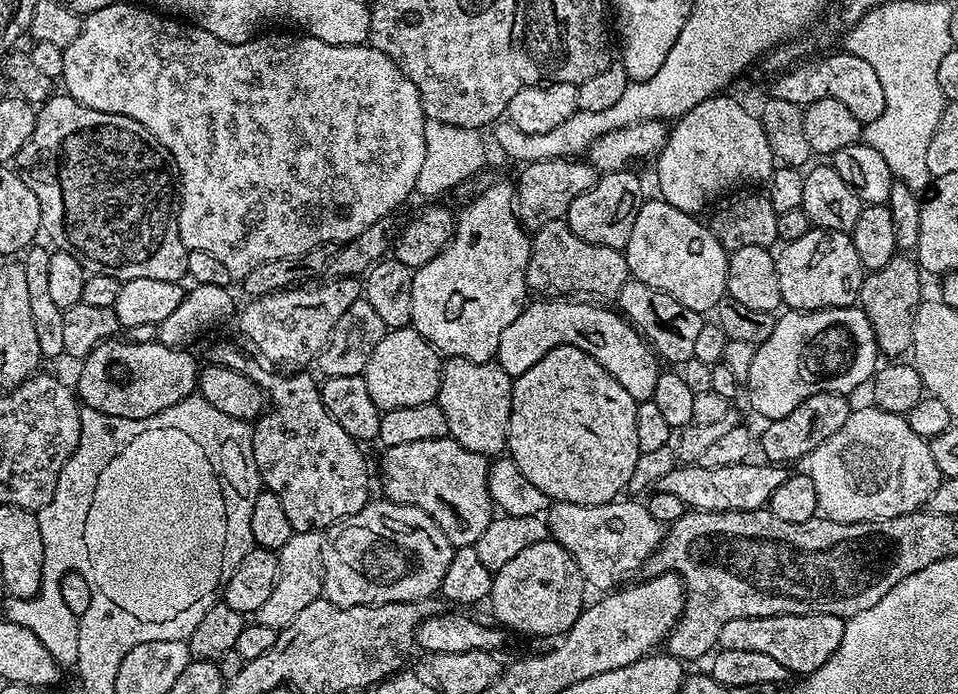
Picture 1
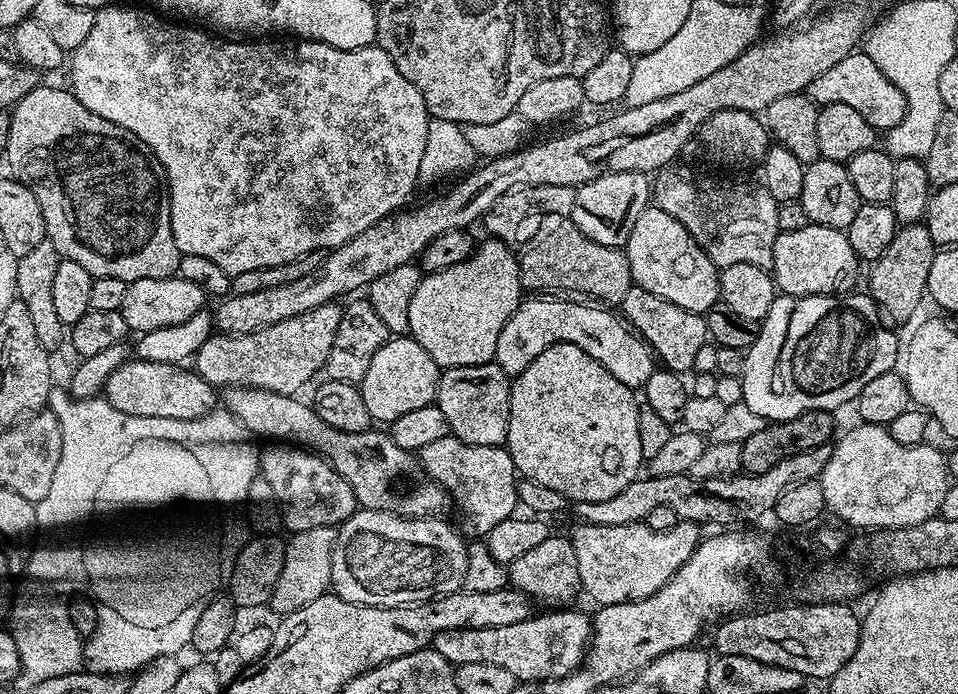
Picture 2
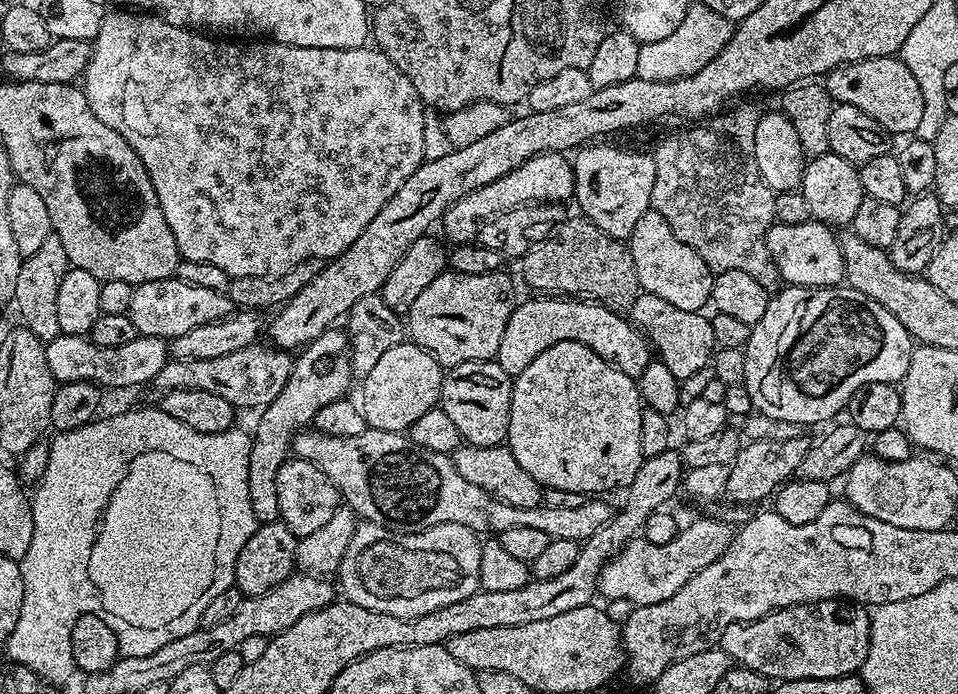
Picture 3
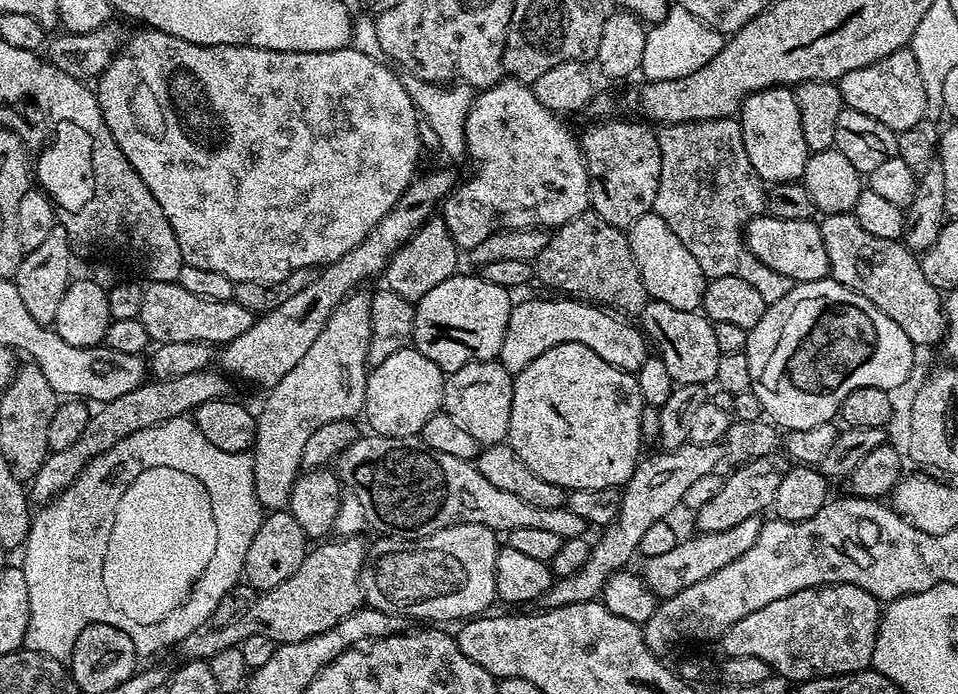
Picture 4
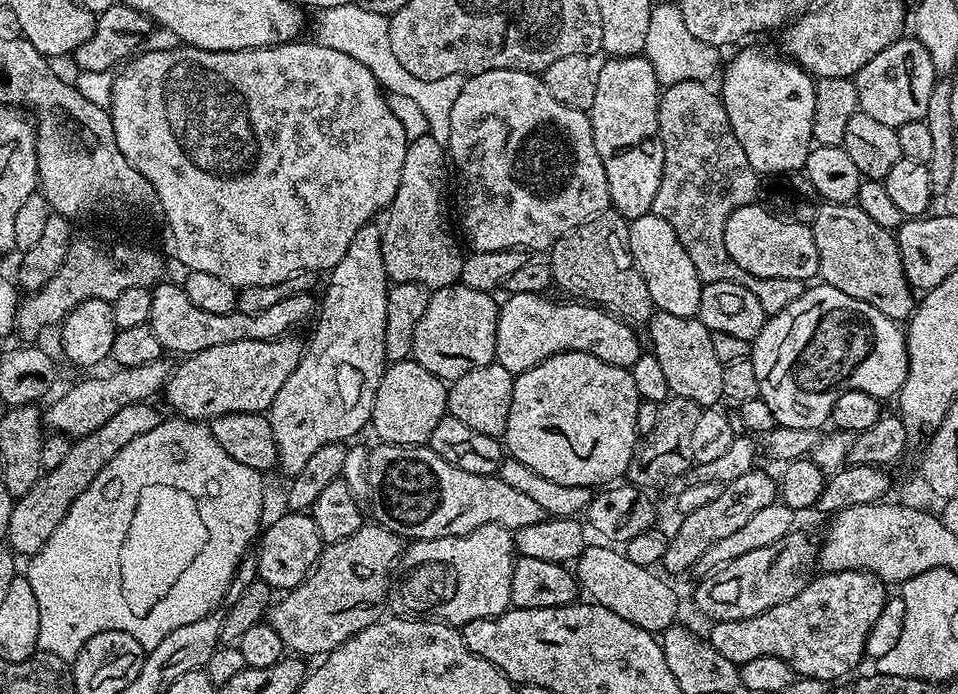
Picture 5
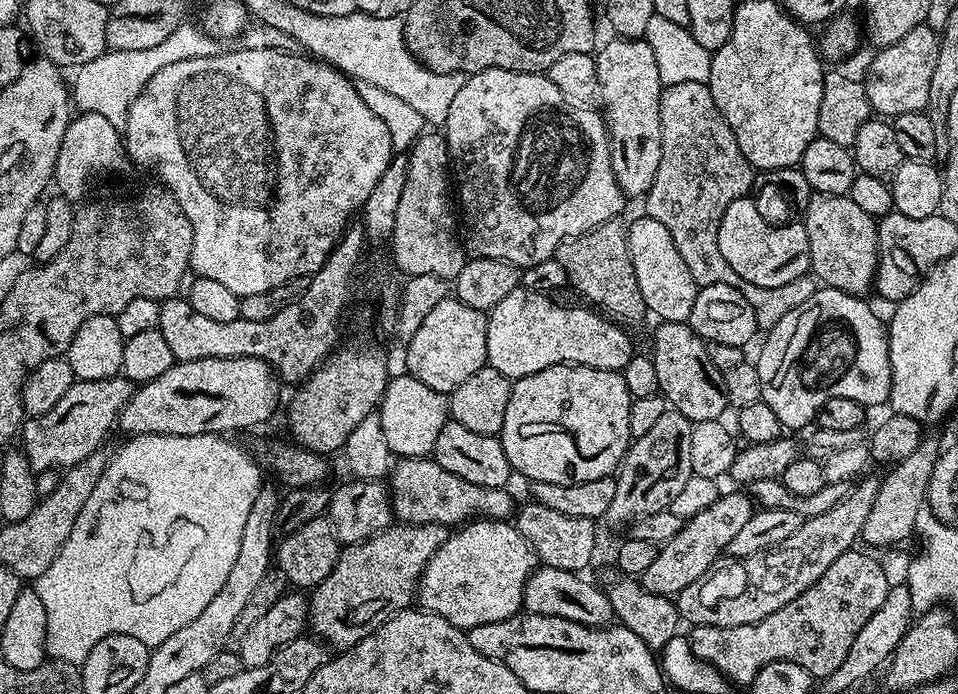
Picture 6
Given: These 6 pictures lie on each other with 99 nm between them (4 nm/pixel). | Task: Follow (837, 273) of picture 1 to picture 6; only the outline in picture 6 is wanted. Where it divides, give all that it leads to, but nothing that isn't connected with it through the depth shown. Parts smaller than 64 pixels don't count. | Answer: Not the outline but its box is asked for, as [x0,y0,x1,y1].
[718,195,812,288]

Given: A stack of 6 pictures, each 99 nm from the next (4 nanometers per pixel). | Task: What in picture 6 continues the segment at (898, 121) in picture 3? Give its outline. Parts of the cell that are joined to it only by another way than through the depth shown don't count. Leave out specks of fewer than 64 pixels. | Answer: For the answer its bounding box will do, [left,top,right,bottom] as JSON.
[862,23,940,118]

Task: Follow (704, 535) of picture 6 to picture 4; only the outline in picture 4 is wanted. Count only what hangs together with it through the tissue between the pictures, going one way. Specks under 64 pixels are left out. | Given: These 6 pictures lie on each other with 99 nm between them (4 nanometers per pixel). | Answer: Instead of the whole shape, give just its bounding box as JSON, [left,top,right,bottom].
[695,455,790,532]

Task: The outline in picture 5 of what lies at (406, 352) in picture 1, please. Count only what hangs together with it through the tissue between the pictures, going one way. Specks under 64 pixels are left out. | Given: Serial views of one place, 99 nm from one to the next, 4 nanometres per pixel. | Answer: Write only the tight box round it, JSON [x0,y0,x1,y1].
[371,359,449,446]

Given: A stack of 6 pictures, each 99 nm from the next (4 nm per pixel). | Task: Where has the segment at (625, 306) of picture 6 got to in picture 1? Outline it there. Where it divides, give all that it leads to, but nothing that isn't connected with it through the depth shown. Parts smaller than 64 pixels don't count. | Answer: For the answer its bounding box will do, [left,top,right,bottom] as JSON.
[526,220,630,302]

